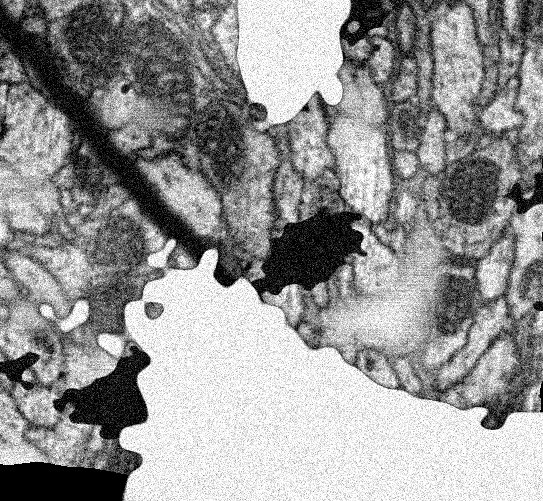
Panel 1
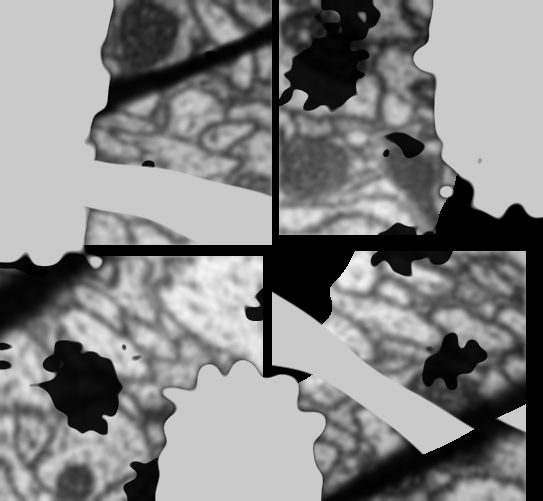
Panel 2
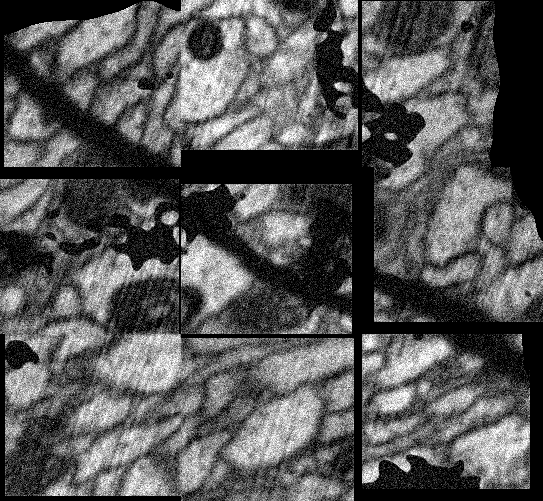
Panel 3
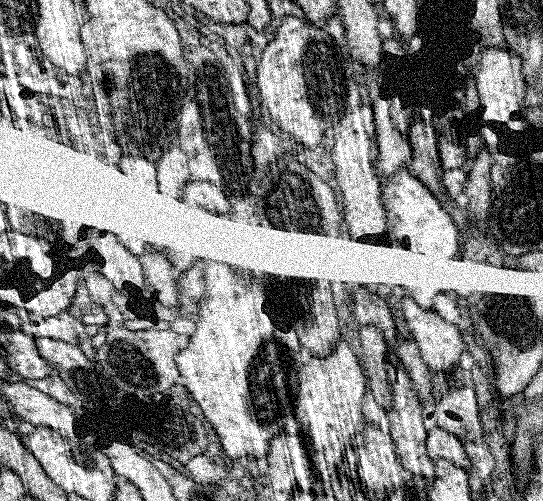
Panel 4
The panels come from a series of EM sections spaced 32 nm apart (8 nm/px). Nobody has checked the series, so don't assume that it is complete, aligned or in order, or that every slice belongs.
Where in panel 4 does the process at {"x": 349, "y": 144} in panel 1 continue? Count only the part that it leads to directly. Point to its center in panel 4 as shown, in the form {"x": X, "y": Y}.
{"x": 425, "y": 232}

